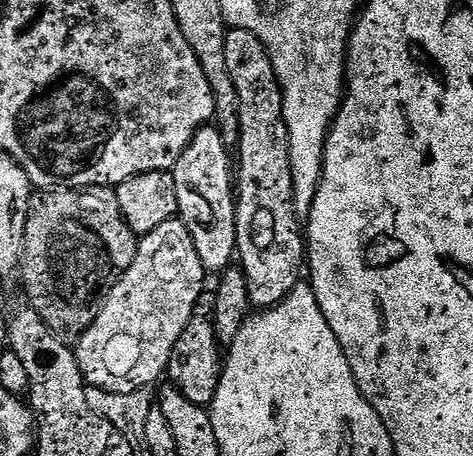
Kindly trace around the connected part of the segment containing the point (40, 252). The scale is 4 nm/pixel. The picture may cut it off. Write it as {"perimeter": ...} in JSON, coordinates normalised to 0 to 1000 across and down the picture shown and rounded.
{"perimeter":[[[192,406],[171,414],[152,414],[146,410],[116,410],[95,419],[80,419],[66,430],[63,469],[59,471],[59,498],[55,500],[55,561],[51,579],[42,592],[42,616],[55,623],[55,643],[68,658],[80,660],[76,675],[89,702],[125,735],[142,735],[140,730],[156,730],[154,735],[171,735],[186,717],[195,717],[195,708],[203,700],[203,691],[211,691],[211,682],[220,673],[220,664],[228,656],[228,647],[237,638],[237,629],[245,629],[245,621],[271,594],[271,586],[279,586],[279,568],[288,568],[292,557],[294,513],[281,511],[262,471],[254,463],[254,445],[249,443],[249,425],[239,412],[220,406]]]}

